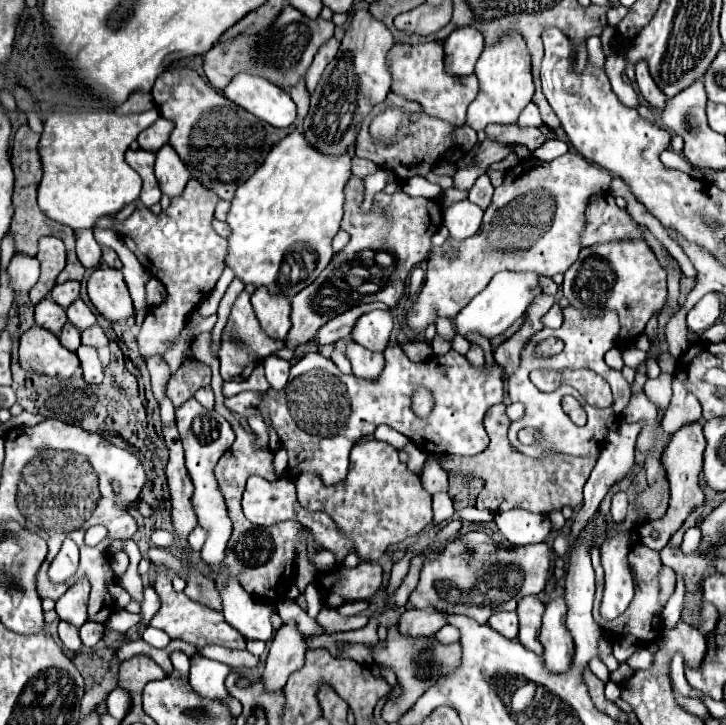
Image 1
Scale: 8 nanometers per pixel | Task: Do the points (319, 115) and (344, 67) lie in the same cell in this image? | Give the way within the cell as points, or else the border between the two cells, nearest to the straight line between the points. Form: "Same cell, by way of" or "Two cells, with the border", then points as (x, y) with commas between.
Same cell, by way of (338, 108)

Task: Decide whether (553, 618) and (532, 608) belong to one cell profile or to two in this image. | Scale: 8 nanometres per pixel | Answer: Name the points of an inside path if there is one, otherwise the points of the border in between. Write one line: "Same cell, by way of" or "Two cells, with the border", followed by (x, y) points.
Two cells, with the border (543, 655), (544, 647), (540, 642), (539, 633), (541, 630), (541, 623), (545, 612), (546, 604)

